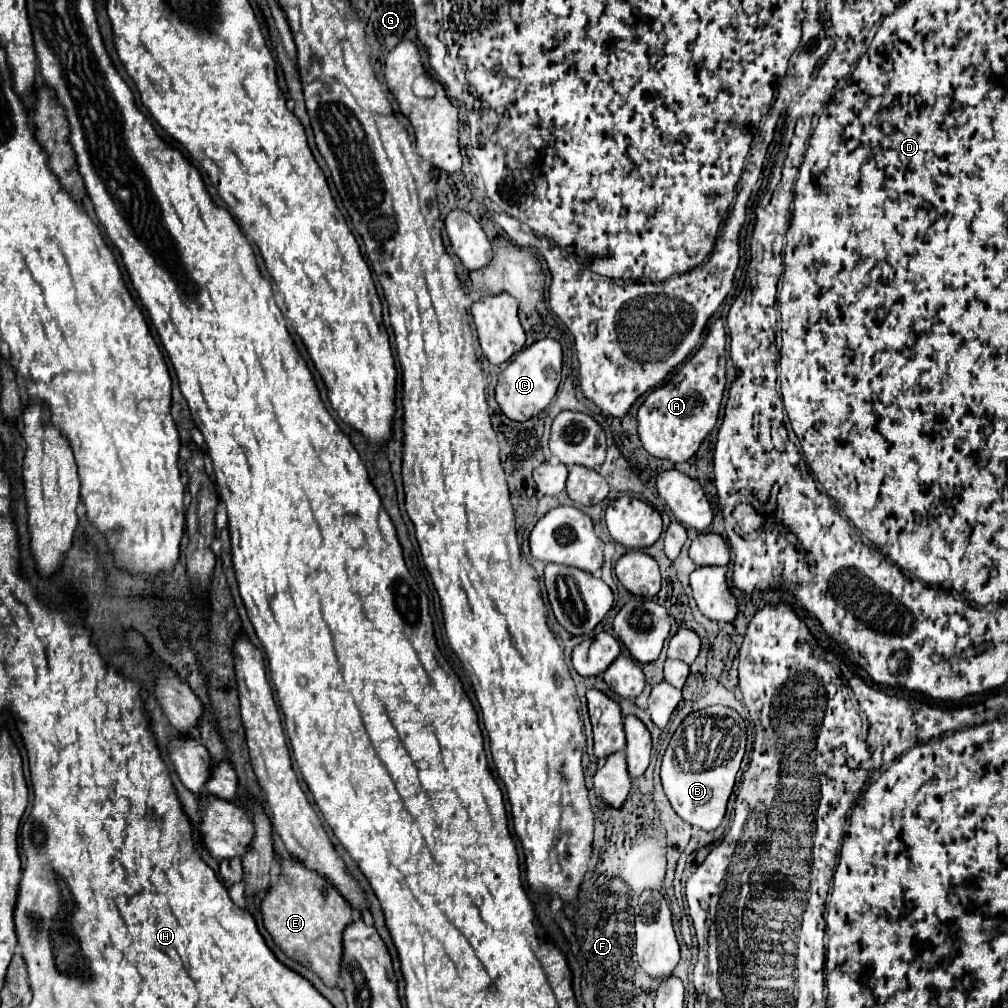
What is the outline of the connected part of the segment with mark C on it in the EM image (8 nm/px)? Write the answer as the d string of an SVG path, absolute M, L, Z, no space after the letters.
M545 338L521 350L509 362L509 366L499 376L499 382L495 388L495 400L499 402L503 414L509 420L525 422L537 416L553 400L559 380L561 380L561 346L557 340Z

